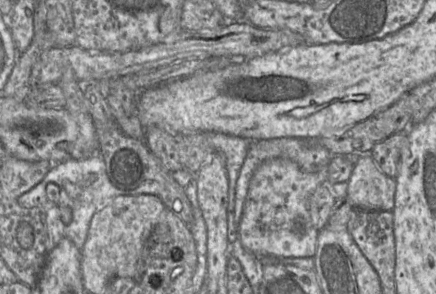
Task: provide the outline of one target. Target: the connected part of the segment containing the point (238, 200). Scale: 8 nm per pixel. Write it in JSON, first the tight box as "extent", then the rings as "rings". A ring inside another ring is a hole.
{"extent":[234,138,333,224],"rings":[[[276,138],[269,140],[256,140],[251,144],[236,182],[234,220],[237,224],[240,223],[242,217],[250,180],[256,169],[263,162],[270,159],[284,158],[292,160],[305,172],[318,172],[320,170],[327,170],[328,172],[328,165],[333,155],[328,151],[328,149],[317,144],[315,141],[316,140],[298,138]]]}

